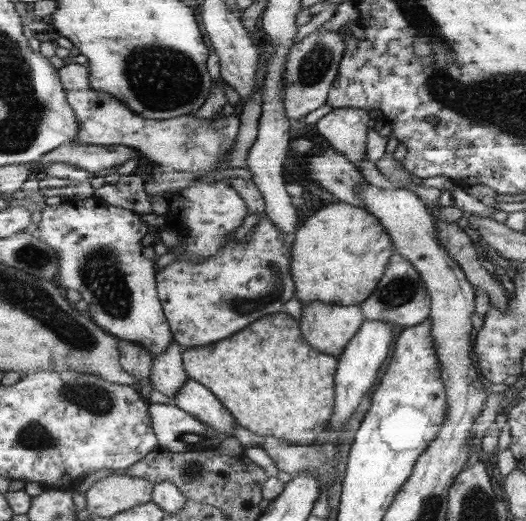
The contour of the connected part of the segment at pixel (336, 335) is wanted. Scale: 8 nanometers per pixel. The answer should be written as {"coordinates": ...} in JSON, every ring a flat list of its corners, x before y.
{"coordinates":[[309,302,302,307,299,322,304,339,318,351,339,358,366,321,357,306]]}

